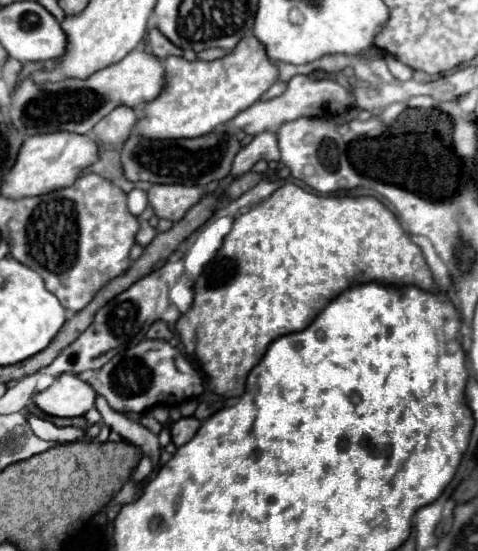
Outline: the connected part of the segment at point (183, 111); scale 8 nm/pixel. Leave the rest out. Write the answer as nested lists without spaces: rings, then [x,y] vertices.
[[[253,36],[243,38],[231,54],[213,62],[187,62],[185,58],[169,56],[163,60],[163,66],[167,88],[163,88],[159,98],[145,104],[145,116],[135,124],[137,132],[151,140],[209,134],[255,104],[277,82],[277,66],[267,58],[263,44]]]

